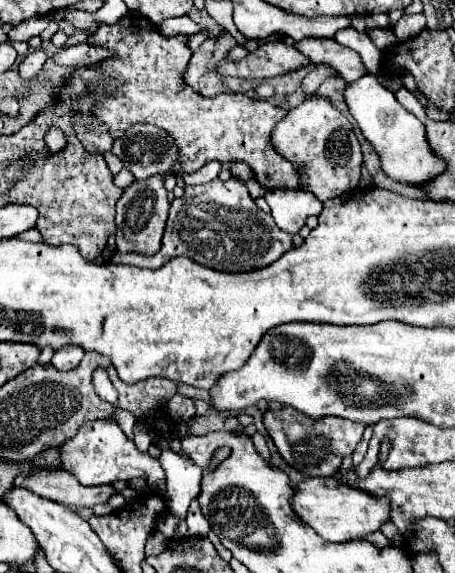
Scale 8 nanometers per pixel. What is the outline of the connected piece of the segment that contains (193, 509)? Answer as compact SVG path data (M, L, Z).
M194 500L194 502L190 504L188 516L186 516L186 524L188 524L188 534L190 534L190 536L206 536L206 534L210 532L210 524L208 524L208 520L202 516L200 506L198 506L198 500Z

